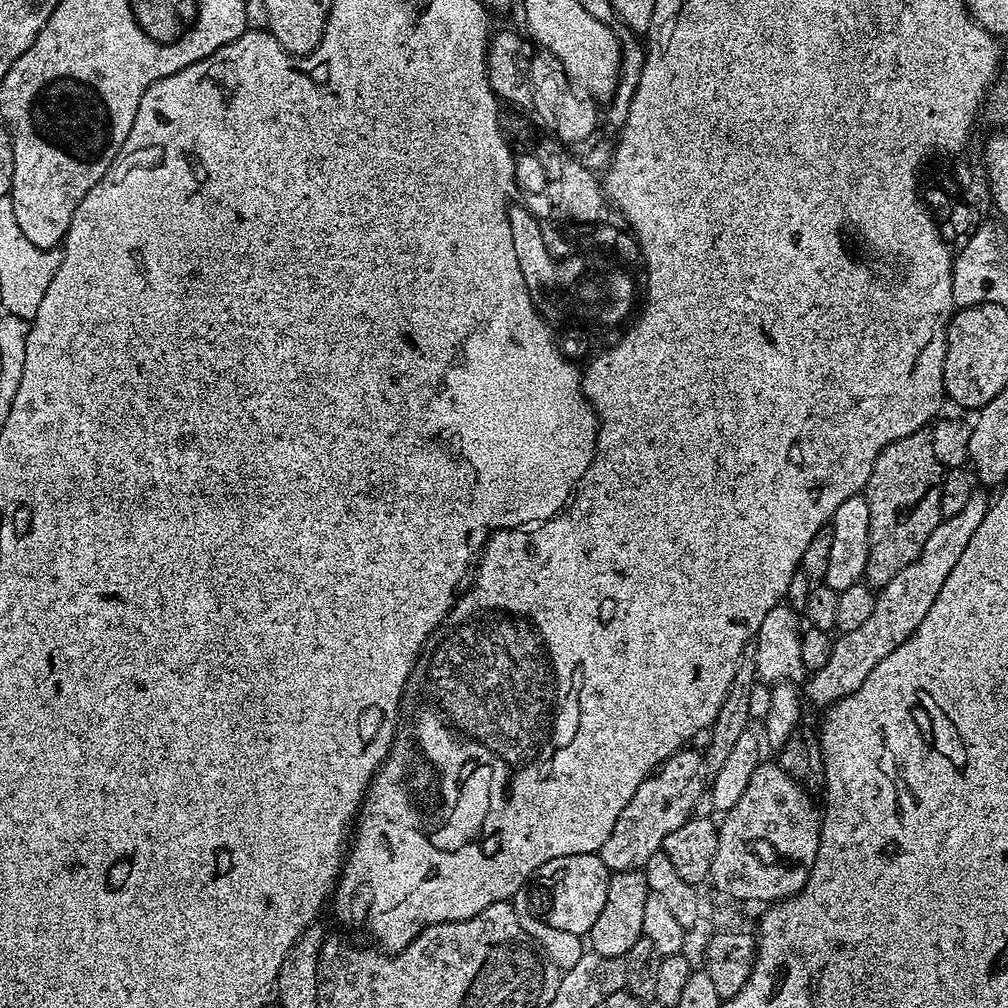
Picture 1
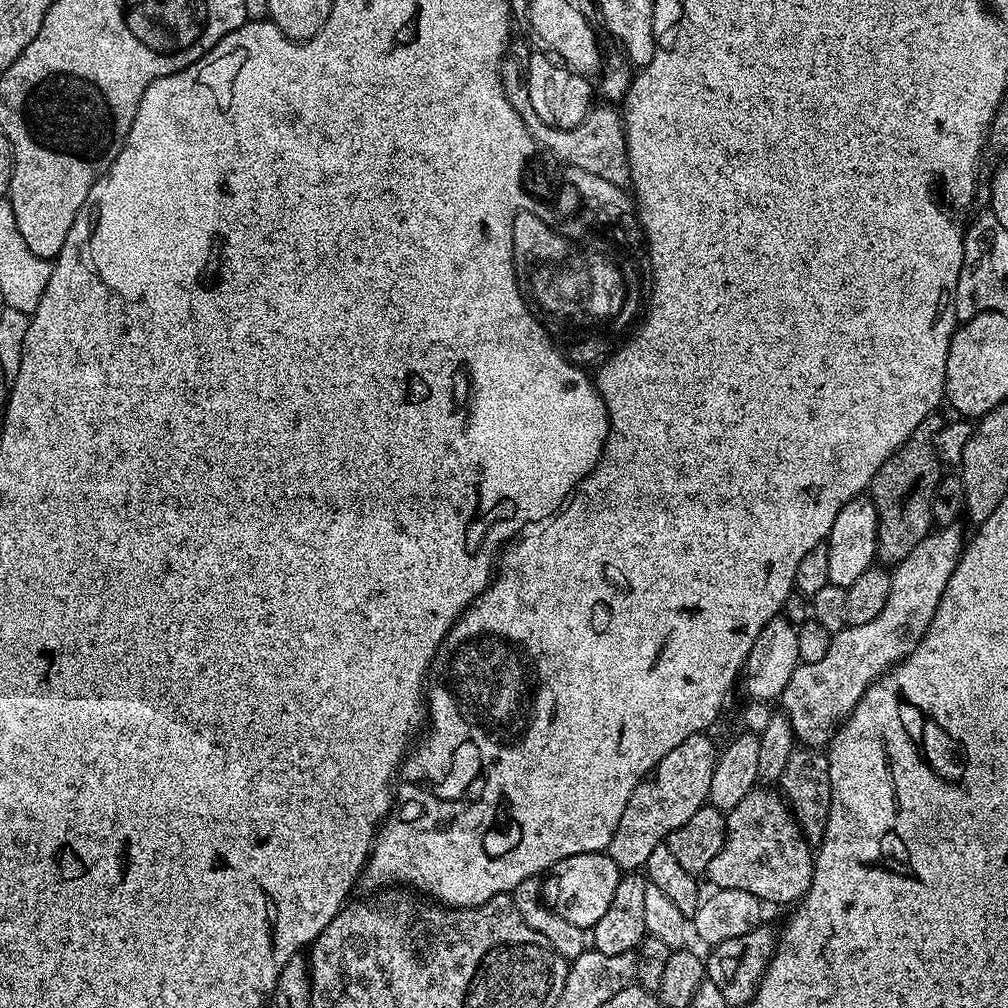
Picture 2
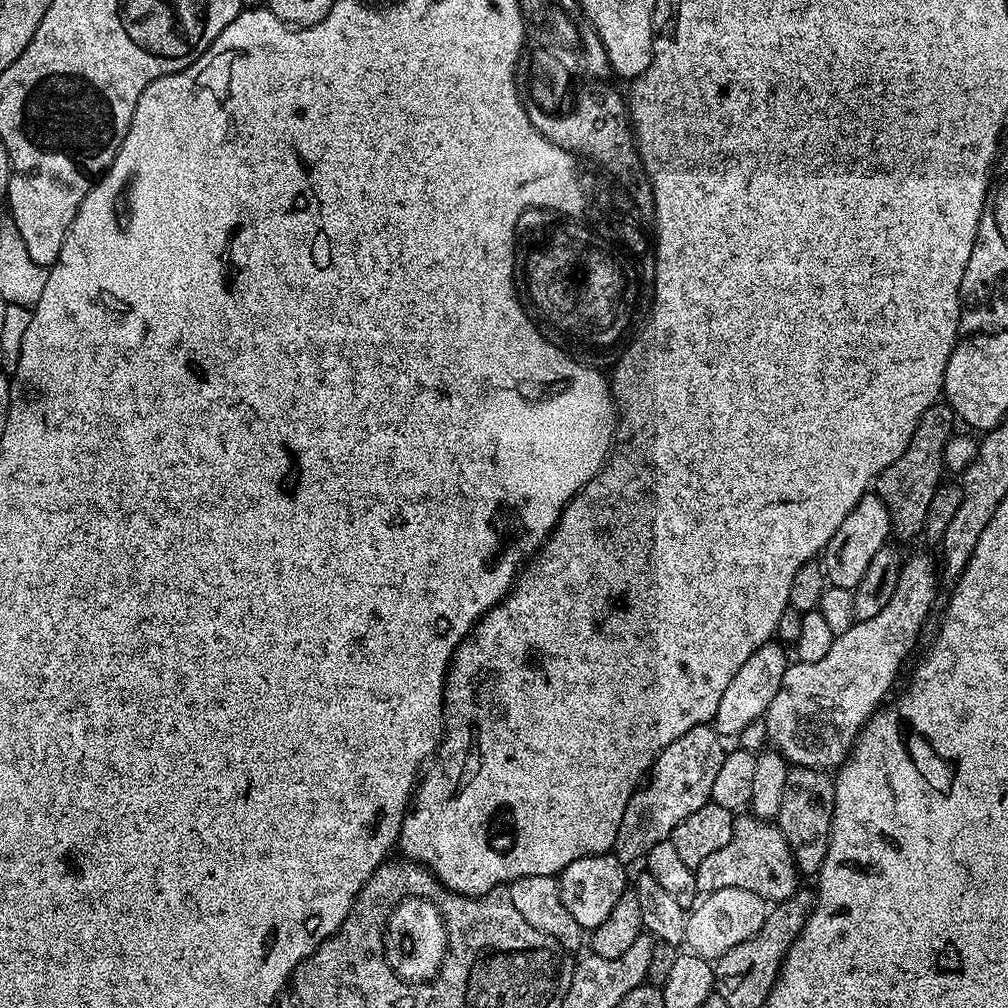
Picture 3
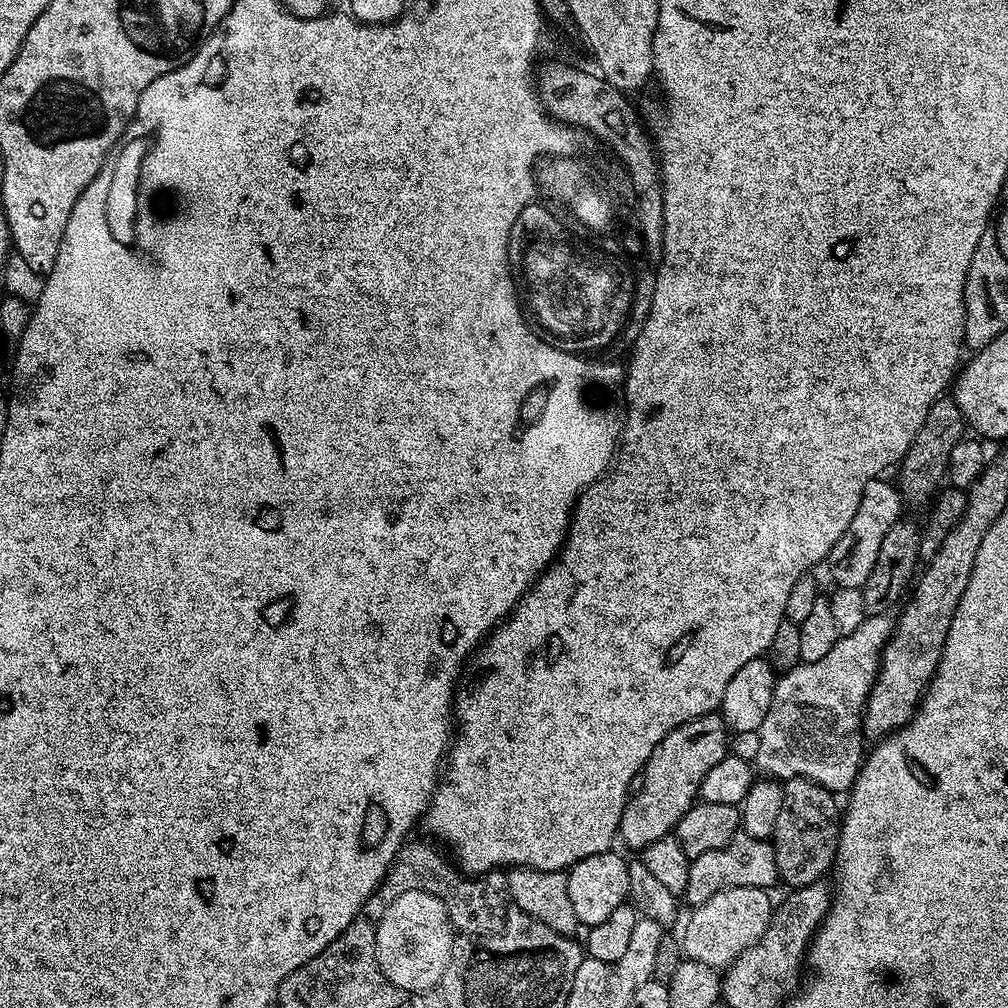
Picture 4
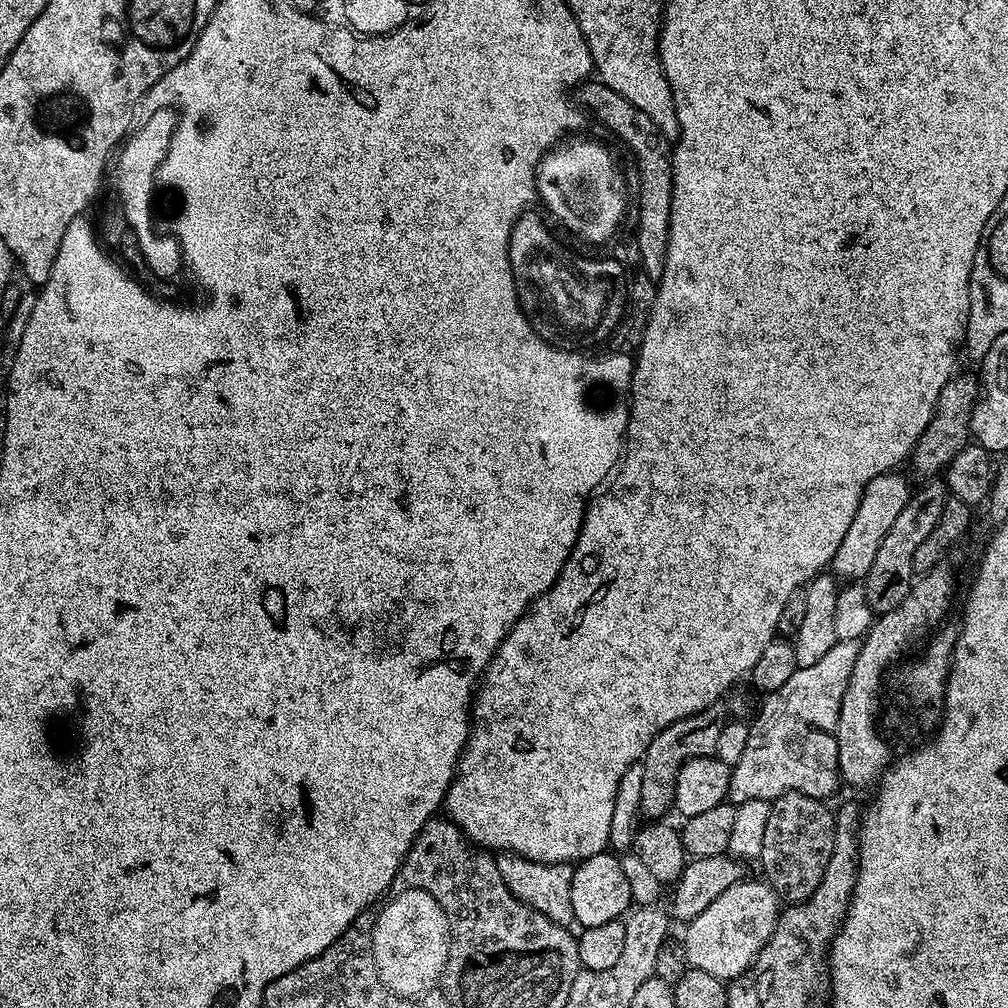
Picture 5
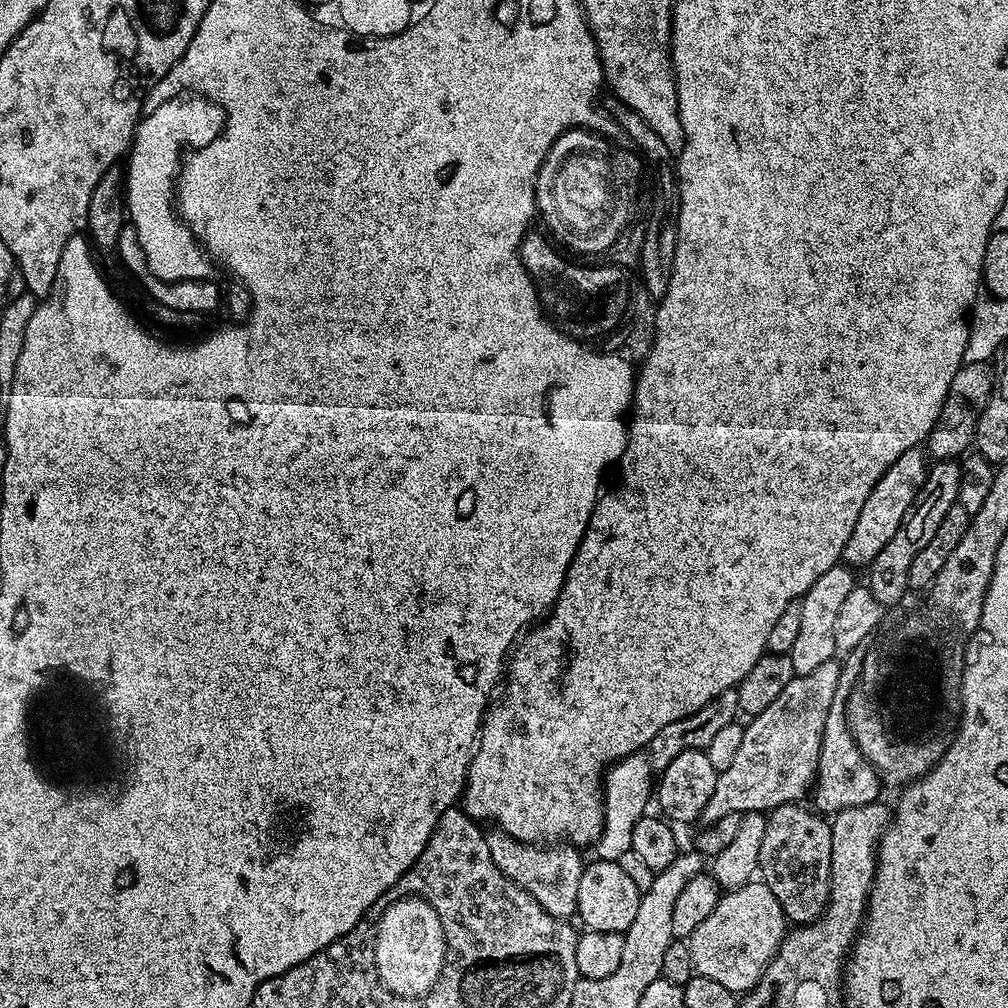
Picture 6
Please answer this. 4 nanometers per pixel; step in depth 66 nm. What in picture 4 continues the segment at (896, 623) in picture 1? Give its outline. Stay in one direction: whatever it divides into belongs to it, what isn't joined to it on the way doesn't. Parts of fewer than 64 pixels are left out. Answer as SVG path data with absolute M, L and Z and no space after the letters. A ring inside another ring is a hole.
M891 615L868 616L862 626L858 626L858 630L841 636L830 654L818 658L818 662L802 662L796 668L787 669L775 681L773 701L770 702L766 718L758 731L759 749L754 768L761 777L783 782L801 776L821 784L833 794L844 794L851 789L862 763L862 713L867 705L868 695L872 692L872 685L876 683L880 658L892 636L893 627L894 620Z

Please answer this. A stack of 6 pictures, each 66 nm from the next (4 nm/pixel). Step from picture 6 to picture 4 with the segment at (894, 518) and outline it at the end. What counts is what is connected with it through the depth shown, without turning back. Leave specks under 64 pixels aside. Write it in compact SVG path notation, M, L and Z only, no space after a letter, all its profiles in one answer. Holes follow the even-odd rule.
M877 478L866 482L866 490L862 490L862 502L858 510L854 510L854 519L850 526L842 530L842 538L834 542L826 561L826 569L832 575L832 584L842 588L863 589L866 578L870 578L870 570L874 570L874 561L878 558L878 550L890 526L902 519L900 512L902 497L899 487L888 478Z

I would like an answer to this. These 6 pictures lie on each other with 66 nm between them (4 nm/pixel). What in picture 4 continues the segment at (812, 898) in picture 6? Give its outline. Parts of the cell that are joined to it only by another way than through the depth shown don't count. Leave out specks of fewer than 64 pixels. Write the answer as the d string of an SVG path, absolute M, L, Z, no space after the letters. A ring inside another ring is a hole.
M799 776L793 780L783 781L784 801L782 810L778 810L778 822L774 822L774 830L770 837L770 843L774 850L774 858L778 866L778 874L783 883L788 883L789 889L805 888L811 884L823 881L824 875L829 875L836 858L836 837L842 823L842 812L836 809L837 797L828 792L821 784L807 780Z

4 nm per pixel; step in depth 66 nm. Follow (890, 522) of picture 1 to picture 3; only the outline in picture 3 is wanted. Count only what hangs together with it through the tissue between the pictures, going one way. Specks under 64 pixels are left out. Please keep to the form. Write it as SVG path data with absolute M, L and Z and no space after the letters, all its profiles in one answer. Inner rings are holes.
M946 402L931 404L922 414L918 426L914 430L914 438L910 438L910 446L906 446L906 454L898 458L886 470L882 470L874 481L874 490L888 507L892 531L904 540L919 537L924 531L926 509L930 506L930 498L934 498L934 490L945 479L944 447L954 434L954 426L958 421L956 413Z

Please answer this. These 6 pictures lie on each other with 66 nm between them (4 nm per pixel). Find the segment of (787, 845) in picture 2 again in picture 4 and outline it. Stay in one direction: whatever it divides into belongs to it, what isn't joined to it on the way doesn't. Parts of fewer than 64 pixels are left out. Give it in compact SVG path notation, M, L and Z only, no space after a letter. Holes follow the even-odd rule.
M738 834L727 844L725 848L710 850L710 854L691 857L690 879L686 882L686 890L683 894L689 905L695 906L706 902L706 898L714 898L727 888L763 888L772 890L778 884L780 875L774 858L774 850L768 840L756 840L752 836Z

